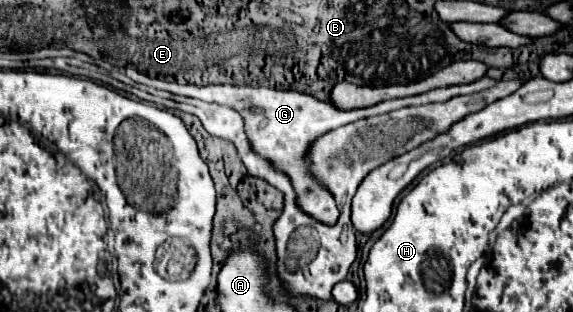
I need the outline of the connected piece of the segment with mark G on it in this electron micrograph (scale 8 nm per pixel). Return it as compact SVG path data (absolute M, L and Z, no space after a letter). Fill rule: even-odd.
M481 78L479 82L471 82L471 84L461 84L461 86L441 86L441 88L433 88L425 94L417 94L417 96L407 96L407 98L397 98L397 100L387 100L387 102L379 102L375 106L367 106L367 108L355 108L355 110L337 110L333 108L331 102L321 102L309 94L301 94L295 90L275 90L275 88L265 88L265 86L229 86L229 84L219 84L219 86L179 86L179 84L169 84L169 82L159 82L159 80L149 80L149 86L155 86L159 90L167 90L171 94L181 94L181 96L191 96L191 98L199 98L205 102L217 102L217 104L227 104L233 110L237 110L243 116L245 122L245 134L249 138L249 144L253 146L253 152L261 158L265 158L277 172L283 172L289 176L289 180L293 182L293 190L297 196L297 206L301 206L301 210L305 210L305 214L311 214L311 218L317 218L319 222L325 222L327 226L333 226L339 218L339 208L333 202L333 196L319 186L313 178L309 178L309 174L305 172L305 152L309 148L309 144L313 140L317 140L321 134L361 120L361 118L369 118L375 114L387 114L391 110L399 110L403 106L417 106L417 104L429 104L429 102L445 102L453 96L461 96L461 94L473 94L473 92L481 92L485 88L491 88L495 84L495 80L491 78Z

